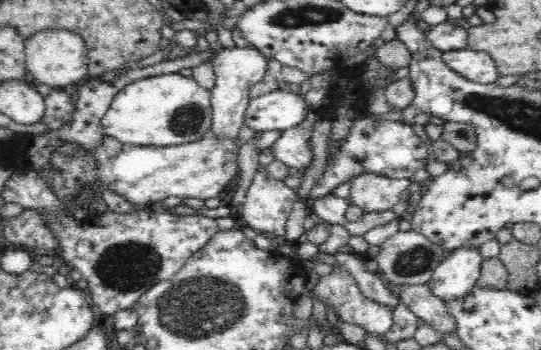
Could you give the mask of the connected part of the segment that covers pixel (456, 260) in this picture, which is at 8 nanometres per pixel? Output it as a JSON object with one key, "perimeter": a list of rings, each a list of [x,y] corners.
{"perimeter":[[[455,248],[437,266],[426,283],[431,294],[449,305],[455,299],[467,297],[479,281],[484,254],[478,248]]]}

